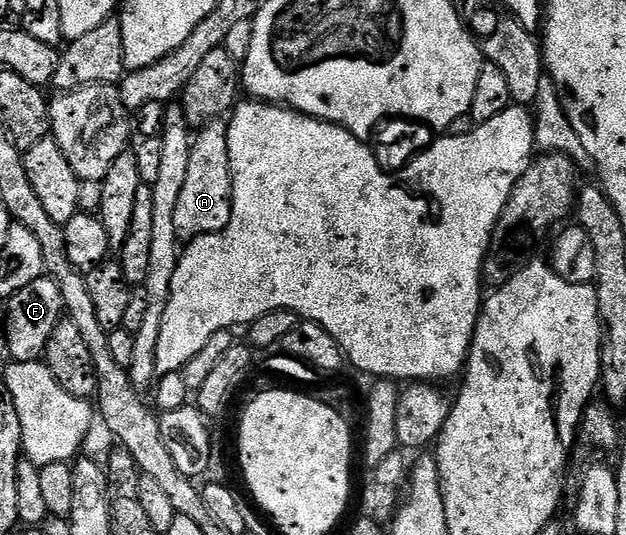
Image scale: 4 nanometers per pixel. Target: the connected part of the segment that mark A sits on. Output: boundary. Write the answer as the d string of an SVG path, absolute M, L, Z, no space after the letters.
M211 121L195 134L186 184L178 195L178 207L174 211L174 228L181 242L187 243L225 229L232 218L232 168L230 167L230 143L228 121Z

